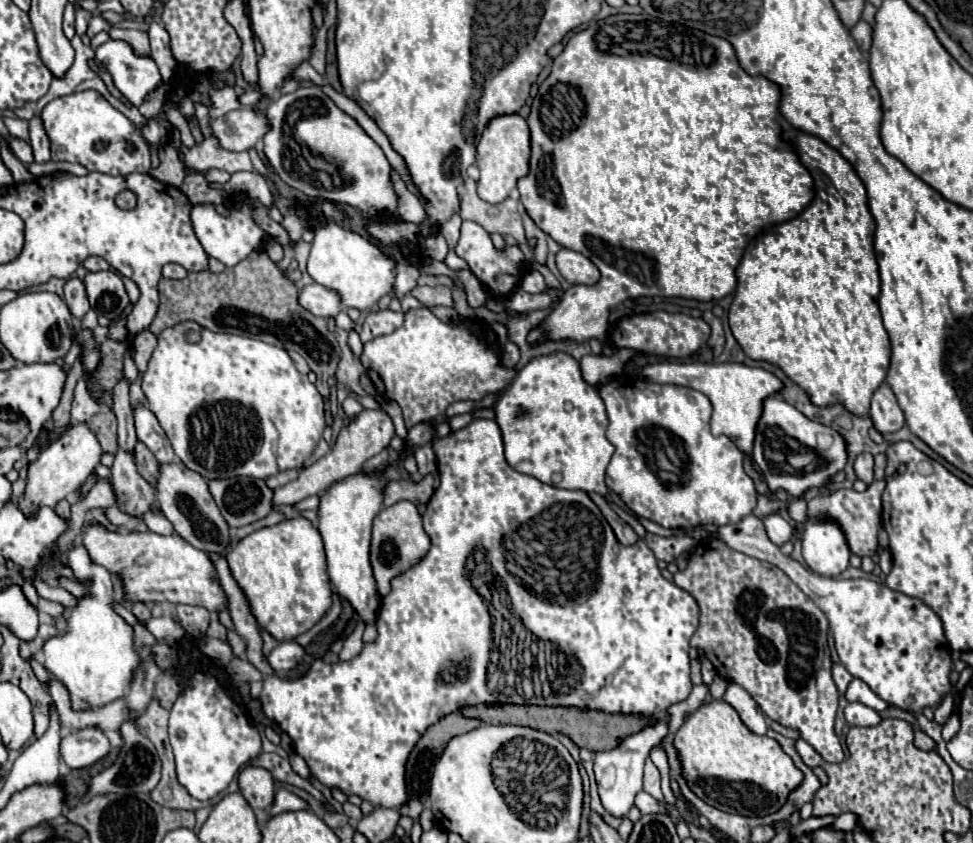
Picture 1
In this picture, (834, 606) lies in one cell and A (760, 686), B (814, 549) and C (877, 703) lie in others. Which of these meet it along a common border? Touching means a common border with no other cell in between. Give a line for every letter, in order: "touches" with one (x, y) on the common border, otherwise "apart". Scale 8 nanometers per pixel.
A: touches (785, 573)
B: touches (819, 574)
C: touches (873, 690)

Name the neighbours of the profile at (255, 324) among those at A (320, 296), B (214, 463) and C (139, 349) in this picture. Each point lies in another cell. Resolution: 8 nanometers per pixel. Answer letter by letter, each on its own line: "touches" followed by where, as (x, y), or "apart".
A: touches (306, 309)
B: touches (225, 332)
C: touches (152, 332)

